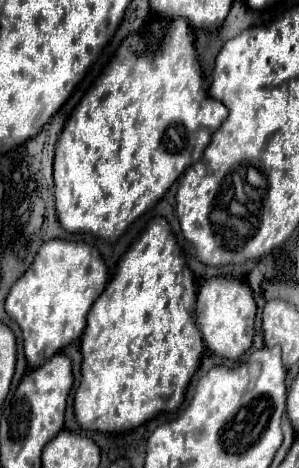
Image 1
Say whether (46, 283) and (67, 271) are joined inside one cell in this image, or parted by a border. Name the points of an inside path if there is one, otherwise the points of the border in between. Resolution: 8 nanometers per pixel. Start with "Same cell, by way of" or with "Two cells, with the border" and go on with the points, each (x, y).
Same cell, by way of (57, 280)

